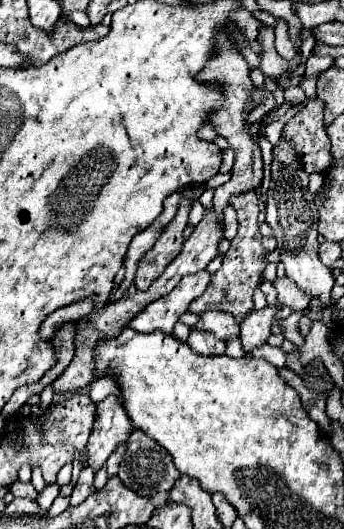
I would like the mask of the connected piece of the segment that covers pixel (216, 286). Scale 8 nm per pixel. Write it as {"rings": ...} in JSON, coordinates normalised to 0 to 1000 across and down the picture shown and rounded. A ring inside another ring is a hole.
{"rings":[[[718,361],[718,365],[701,365],[689,372],[672,372],[666,388],[689,399],[695,437],[672,452],[666,474],[648,482],[642,509],[619,520],[619,527],[608,531],[596,554],[549,577],[549,588],[596,592],[608,584],[637,584],[637,588],[672,592],[689,611],[706,611],[706,603],[735,588],[735,550],[741,550],[747,531],[753,531],[753,524],[770,509],[770,493],[765,493],[770,471],[759,467],[759,440],[747,433],[753,429],[753,422],[747,422],[753,376],[747,376],[741,361]]]}

